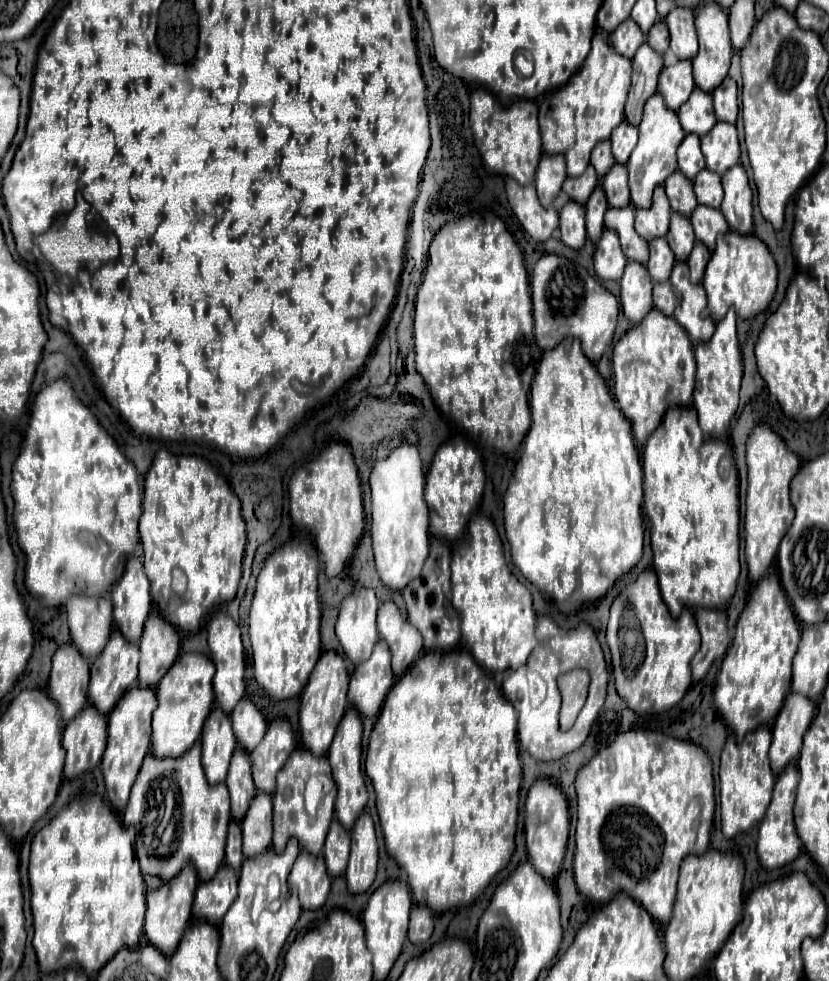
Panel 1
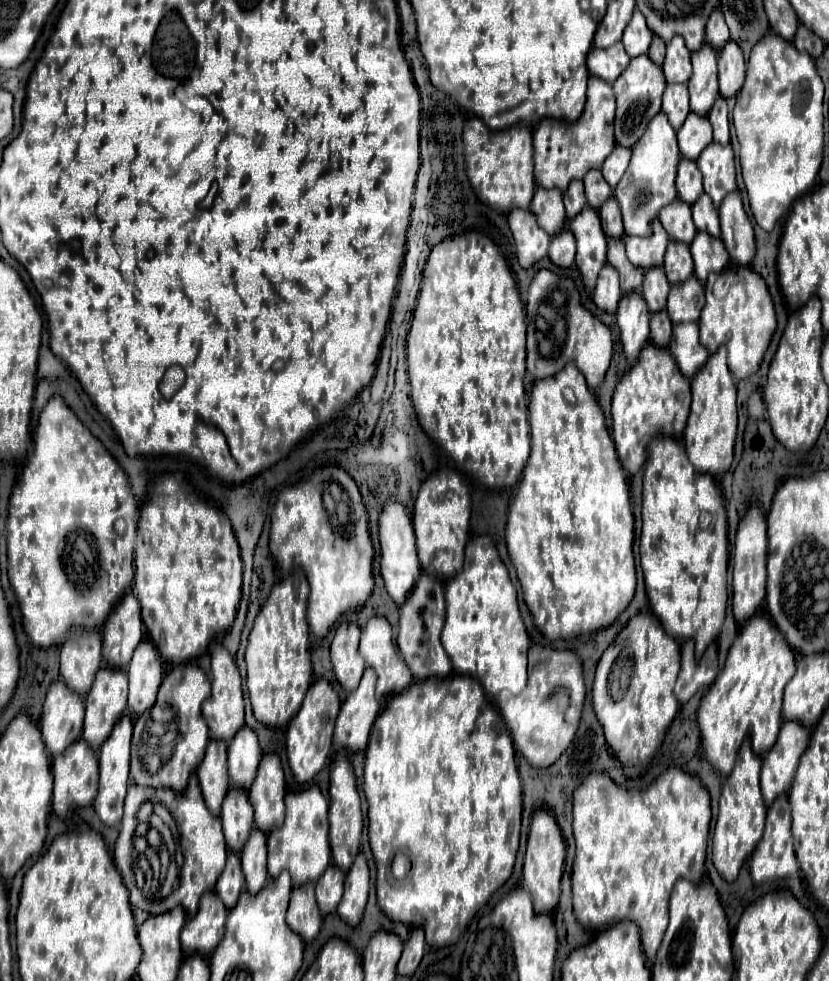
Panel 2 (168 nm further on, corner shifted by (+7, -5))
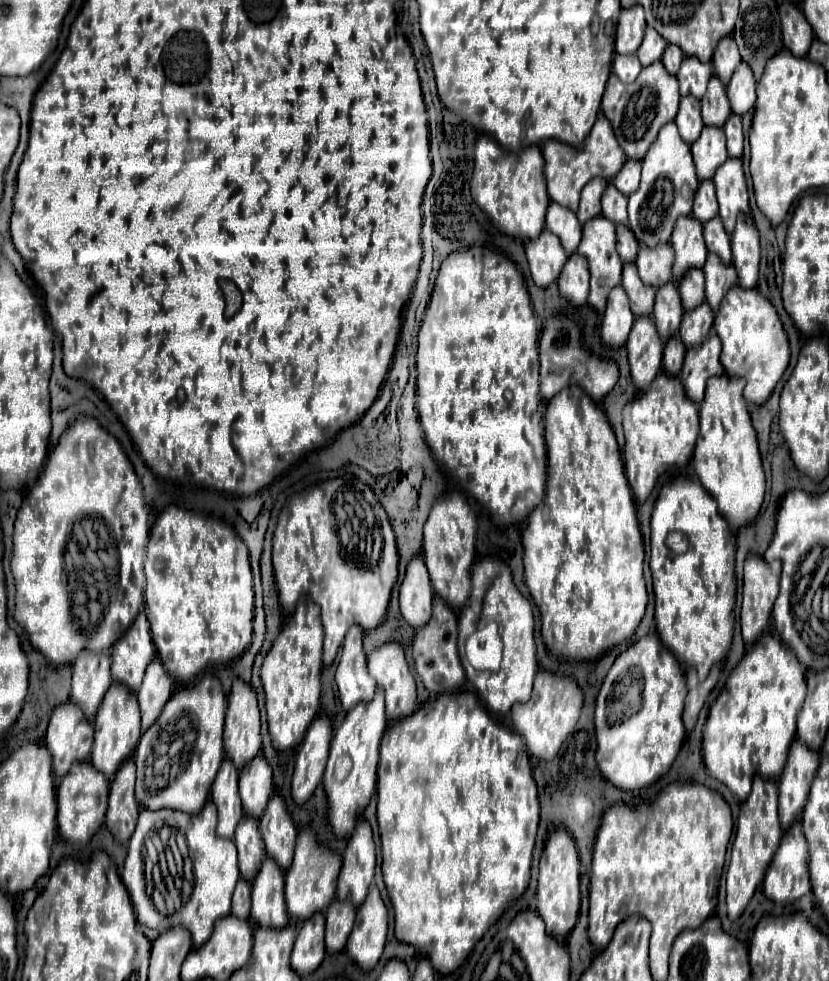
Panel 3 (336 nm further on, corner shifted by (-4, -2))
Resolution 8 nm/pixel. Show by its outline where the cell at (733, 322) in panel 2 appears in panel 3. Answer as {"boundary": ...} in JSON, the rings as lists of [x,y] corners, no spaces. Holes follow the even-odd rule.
{"boundary":[[[734,284],[720,302],[720,308],[714,318],[714,330],[722,342],[720,360],[726,372],[738,374],[738,378],[746,380],[746,402],[764,404],[772,394],[774,386],[778,384],[778,380],[782,378],[790,360],[788,336],[784,332],[784,326],[774,304],[756,288],[746,290],[740,284]]]}

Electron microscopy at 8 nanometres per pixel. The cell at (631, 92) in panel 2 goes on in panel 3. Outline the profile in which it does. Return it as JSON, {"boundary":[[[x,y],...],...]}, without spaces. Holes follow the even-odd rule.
{"boundary":[[[652,62],[650,66],[642,68],[640,76],[632,84],[618,84],[618,78],[612,74],[606,84],[606,92],[602,98],[602,112],[614,126],[614,134],[624,148],[628,158],[644,158],[646,150],[658,136],[660,128],[666,122],[672,122],[678,114],[680,92],[678,92],[678,78],[668,74],[664,64]]]}

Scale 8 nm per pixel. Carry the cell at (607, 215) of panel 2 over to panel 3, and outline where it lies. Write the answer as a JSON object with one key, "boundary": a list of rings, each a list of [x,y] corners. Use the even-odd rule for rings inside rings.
{"boundary":[[[622,224],[616,226],[616,248],[624,262],[634,262],[640,246],[638,246],[638,240],[634,238],[634,232],[628,226],[622,226]]]}

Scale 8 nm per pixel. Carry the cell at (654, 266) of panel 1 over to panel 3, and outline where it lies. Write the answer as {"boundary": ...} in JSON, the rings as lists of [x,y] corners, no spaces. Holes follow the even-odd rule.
{"boundary":[[[670,280],[658,288],[654,312],[652,312],[656,326],[658,326],[658,334],[662,336],[662,340],[666,340],[670,334],[674,334],[674,330],[678,330],[682,312],[684,312],[684,308],[680,302],[678,284],[674,280]]]}

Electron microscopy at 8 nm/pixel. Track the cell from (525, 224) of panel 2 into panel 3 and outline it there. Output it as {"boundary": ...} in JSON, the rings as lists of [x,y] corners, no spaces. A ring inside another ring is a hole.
{"boundary":[[[544,228],[538,238],[532,238],[526,242],[526,258],[528,258],[534,282],[546,288],[558,278],[568,256],[564,252],[560,238]]]}

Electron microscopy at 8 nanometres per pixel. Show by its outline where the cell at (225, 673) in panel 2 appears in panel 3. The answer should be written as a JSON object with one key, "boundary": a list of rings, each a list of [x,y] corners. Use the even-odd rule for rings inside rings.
{"boundary":[[[234,678],[224,726],[224,752],[242,768],[260,752],[260,708],[256,692],[242,680]]]}

